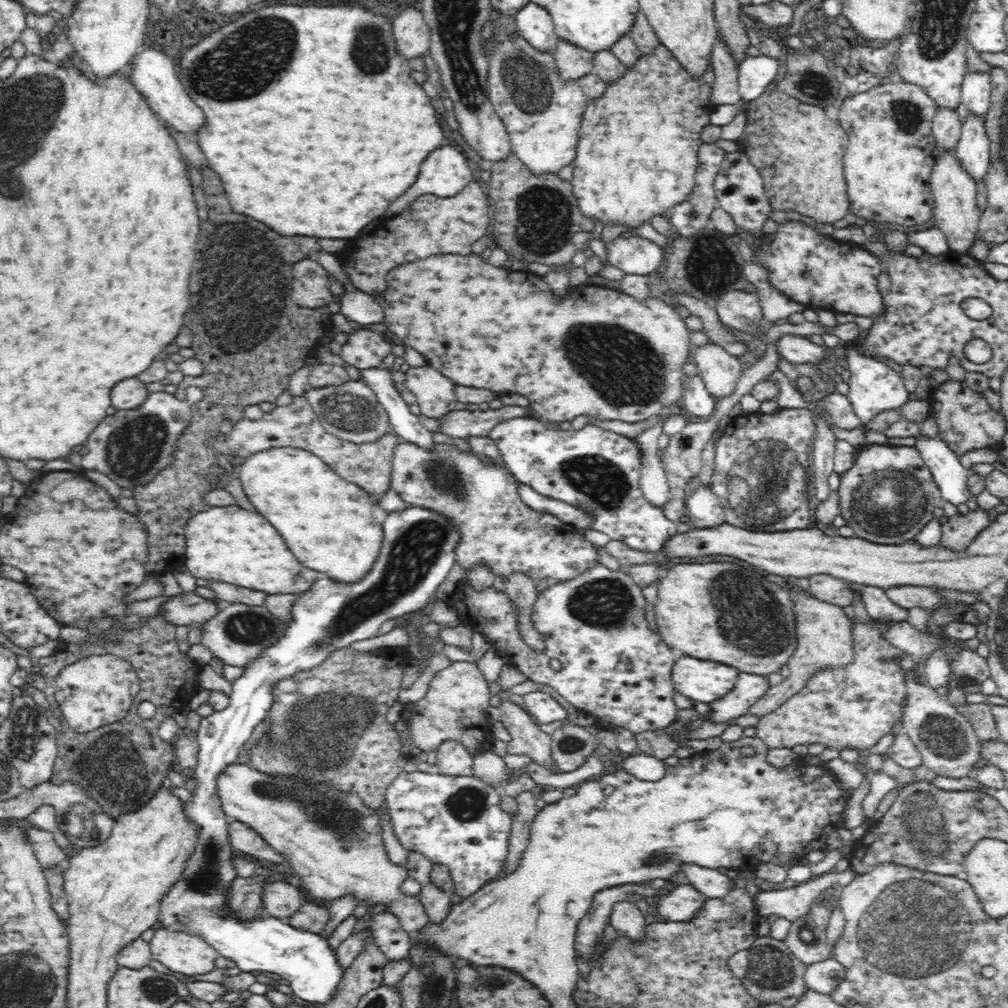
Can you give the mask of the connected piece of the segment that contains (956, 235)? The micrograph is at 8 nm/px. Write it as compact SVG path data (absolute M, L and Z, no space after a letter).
M952 150L942 151L933 167L931 180L931 192L935 201L933 209L934 222L948 241L949 251L958 254L968 254L977 240L981 213L977 204L977 181L974 181L956 159Z

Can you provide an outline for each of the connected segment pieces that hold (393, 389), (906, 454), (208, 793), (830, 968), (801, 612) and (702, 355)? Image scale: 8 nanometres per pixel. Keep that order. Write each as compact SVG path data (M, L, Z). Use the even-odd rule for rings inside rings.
M360 369L361 381L366 383L378 397L380 404L388 413L391 428L404 442L416 443L424 449L433 449L436 444L433 434L420 423L419 416L408 409L411 399L401 394L402 387L396 385L388 369Z
M889 444L885 446L879 445L865 445L859 449L858 454L852 468L846 470L846 472L840 475L841 480L837 485L839 491L839 507L840 514L846 520L846 525L854 529L854 537L858 537L864 540L869 540L870 542L876 544L895 544L899 545L906 543L907 541L914 540L914 537L930 522L931 520L937 520L936 516L940 516L940 520L944 520L944 511L940 512L940 508L937 507L938 502L942 499L939 488L934 482L932 473L930 469L925 465L924 460L920 456L919 450L915 446L891 446Z
M411 505L400 512L388 513L382 523L382 528L382 548L370 572L362 580L352 584L336 582L322 575L307 591L300 593L298 600L294 600L292 604L290 620L284 622L284 637L266 648L261 656L253 660L249 666L244 667L242 676L232 682L233 692L229 698L229 706L225 710L214 711L212 715L204 717L200 727L197 728L198 762L196 762L196 772L194 772L196 790L194 790L193 799L190 802L184 802L184 813L196 825L198 842L196 842L194 852L188 856L188 862L184 864L184 872L180 880L176 880L176 884L172 884L172 888L168 888L166 896L162 898L160 912L158 912L157 927L162 926L200 935L219 952L220 956L233 960L241 972L274 972L284 980L290 981L289 986L298 998L306 1002L318 1002L318 1004L326 1004L334 996L345 971L338 965L335 950L328 944L328 939L313 932L293 928L286 921L267 915L254 921L240 921L235 912L231 912L231 908L228 908L229 886L236 877L240 876L237 876L231 864L236 852L231 848L227 829L230 820L223 811L216 780L224 772L224 768L236 762L240 748L250 740L254 728L267 718L266 714L274 704L272 692L276 690L276 684L280 680L296 676L296 672L316 670L332 652L340 648L349 648L354 641L374 638L378 635L378 628L386 620L420 611L428 603L438 600L435 596L436 588L448 576L448 572L455 563L455 548L460 538L457 528L443 514Z
M830 958L822 962L808 964L803 979L808 989L820 994L830 995L842 980L844 980L844 965L836 959Z
M788 591L788 595L792 599L796 617L797 650L787 663L790 676L780 685L770 687L770 690L749 709L748 714L754 714L759 718L774 712L791 696L803 690L815 673L829 667L840 669L849 666L855 658L852 620L848 619L842 607L818 600L809 592Z
M711 340L694 348L692 355L707 391L716 400L734 392L744 369L752 363L749 359L745 361L730 355L724 347Z

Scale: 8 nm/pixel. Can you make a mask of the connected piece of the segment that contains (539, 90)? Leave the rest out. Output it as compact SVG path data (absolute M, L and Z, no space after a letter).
M500 14L494 24L494 48L489 52L488 94L495 113L502 119L510 135L511 150L534 175L557 174L576 158L579 130L585 108L590 101L576 80L562 80L553 54L536 50L517 34L515 17Z

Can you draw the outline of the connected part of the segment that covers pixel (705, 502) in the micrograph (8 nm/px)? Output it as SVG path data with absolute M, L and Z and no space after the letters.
M700 484L685 501L685 508L693 528L710 528L725 522L725 510L710 484Z

